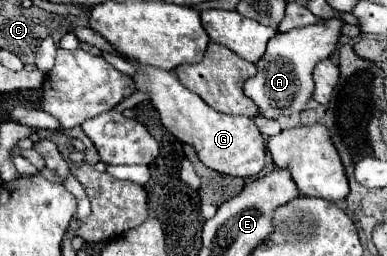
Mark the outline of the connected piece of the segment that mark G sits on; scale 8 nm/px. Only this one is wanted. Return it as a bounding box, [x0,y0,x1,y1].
[133,63,267,177]

